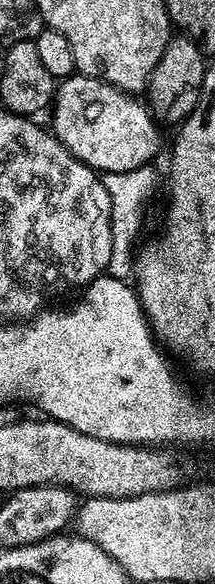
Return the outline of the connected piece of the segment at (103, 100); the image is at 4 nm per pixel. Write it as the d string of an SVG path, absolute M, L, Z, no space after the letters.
M74 74L58 84L53 106L50 108L50 130L59 143L73 157L80 159L96 173L129 173L138 167L148 166L151 158L159 151L163 139L159 136L160 124L151 114L146 102L138 103L134 94L117 89L104 79L94 79L88 75Z

